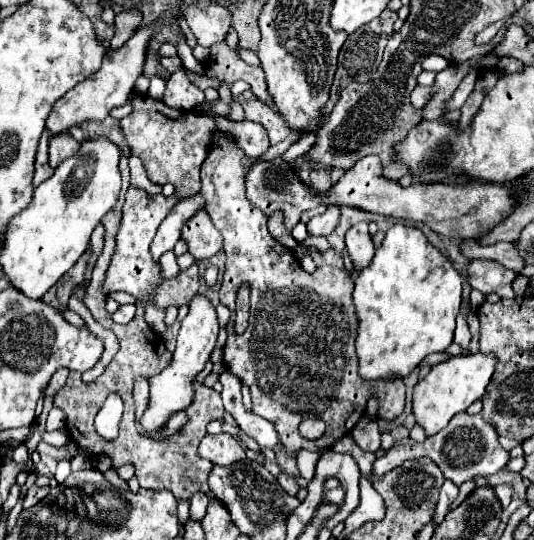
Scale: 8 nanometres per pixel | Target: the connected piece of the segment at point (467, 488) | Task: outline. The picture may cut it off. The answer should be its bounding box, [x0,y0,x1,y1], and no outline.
[451,481,477,509]

